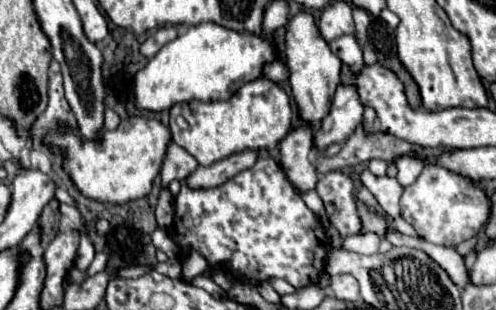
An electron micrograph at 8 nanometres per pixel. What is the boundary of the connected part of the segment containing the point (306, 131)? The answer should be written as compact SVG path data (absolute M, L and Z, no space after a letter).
M297 117L291 133L281 141L279 151L281 151L281 167L296 191L309 191L316 188L317 173L313 169L313 163L309 161L311 153L311 139L313 139L313 129L311 125Z

